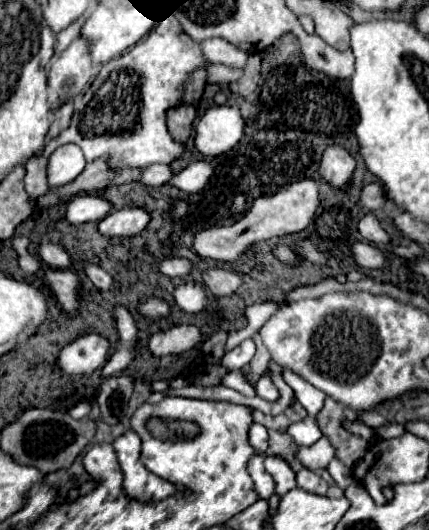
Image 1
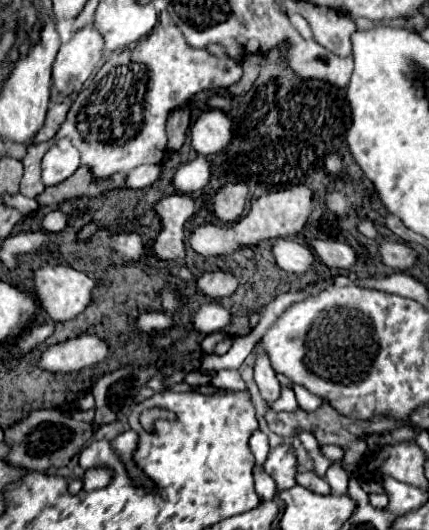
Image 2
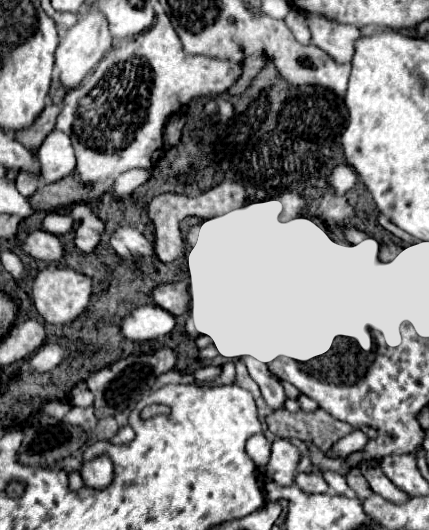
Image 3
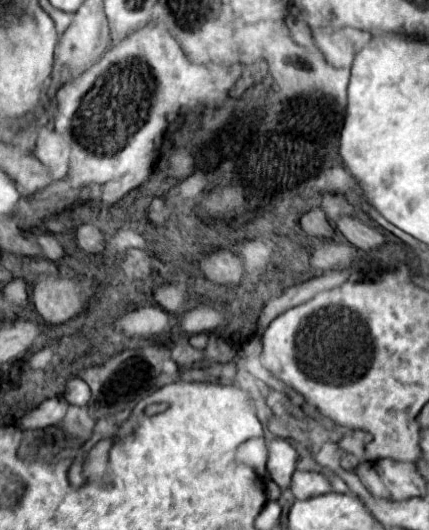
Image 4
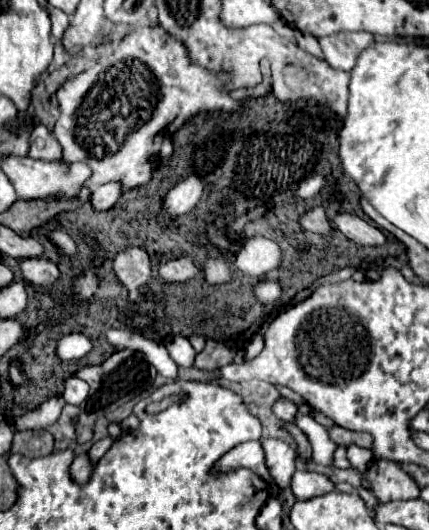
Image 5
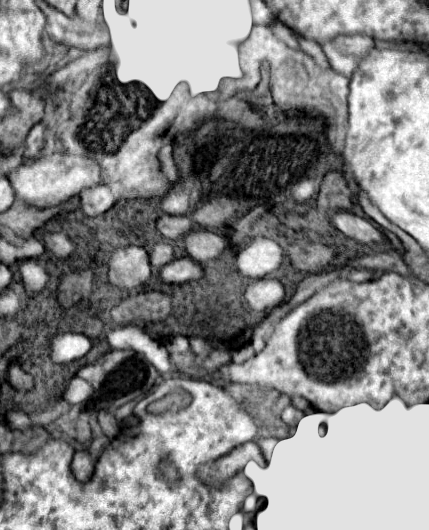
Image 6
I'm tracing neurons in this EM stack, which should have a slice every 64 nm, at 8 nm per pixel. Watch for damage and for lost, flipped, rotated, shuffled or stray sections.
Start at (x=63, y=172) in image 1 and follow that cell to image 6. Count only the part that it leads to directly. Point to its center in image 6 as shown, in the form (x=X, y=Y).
(x=34, y=144)

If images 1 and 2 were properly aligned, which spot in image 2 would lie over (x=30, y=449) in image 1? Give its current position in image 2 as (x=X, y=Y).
(x=30, y=449)

